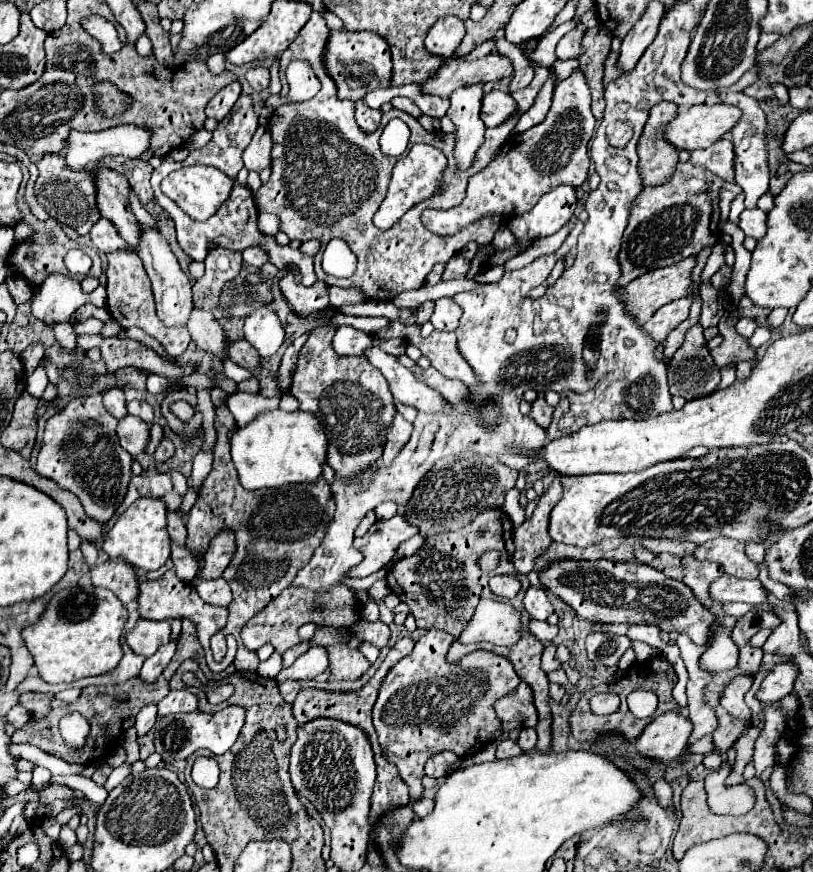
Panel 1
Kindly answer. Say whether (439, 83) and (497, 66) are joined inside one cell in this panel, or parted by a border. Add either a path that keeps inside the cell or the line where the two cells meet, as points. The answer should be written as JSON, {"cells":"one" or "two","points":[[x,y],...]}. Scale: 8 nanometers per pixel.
{"cells":"one","points":[[468,73]]}

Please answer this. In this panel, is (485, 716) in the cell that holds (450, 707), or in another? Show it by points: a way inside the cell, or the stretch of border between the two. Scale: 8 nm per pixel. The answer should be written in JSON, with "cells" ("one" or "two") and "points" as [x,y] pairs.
{"cells":"one","points":[[468,714]]}

